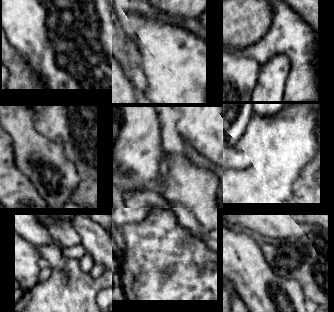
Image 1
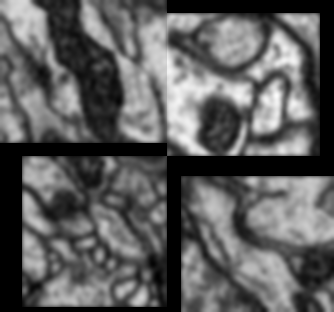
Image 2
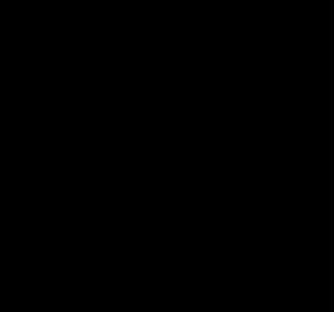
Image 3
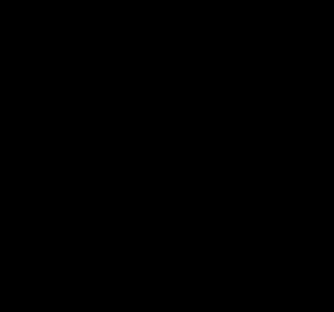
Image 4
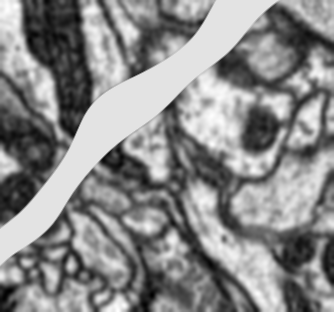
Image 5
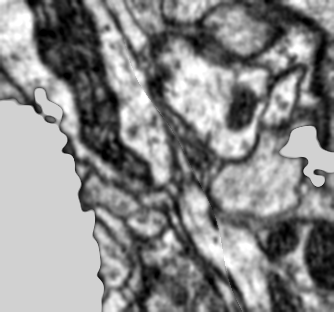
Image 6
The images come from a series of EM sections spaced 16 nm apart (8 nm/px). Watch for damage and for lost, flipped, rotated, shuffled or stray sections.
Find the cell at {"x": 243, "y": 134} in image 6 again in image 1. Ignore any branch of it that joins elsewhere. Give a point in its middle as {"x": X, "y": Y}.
{"x": 201, "y": 94}

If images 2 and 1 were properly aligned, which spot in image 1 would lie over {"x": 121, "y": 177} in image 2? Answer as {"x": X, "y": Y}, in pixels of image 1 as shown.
{"x": 80, "y": 190}

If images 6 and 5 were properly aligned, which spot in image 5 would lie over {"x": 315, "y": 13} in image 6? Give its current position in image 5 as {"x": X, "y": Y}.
{"x": 333, "y": 36}

